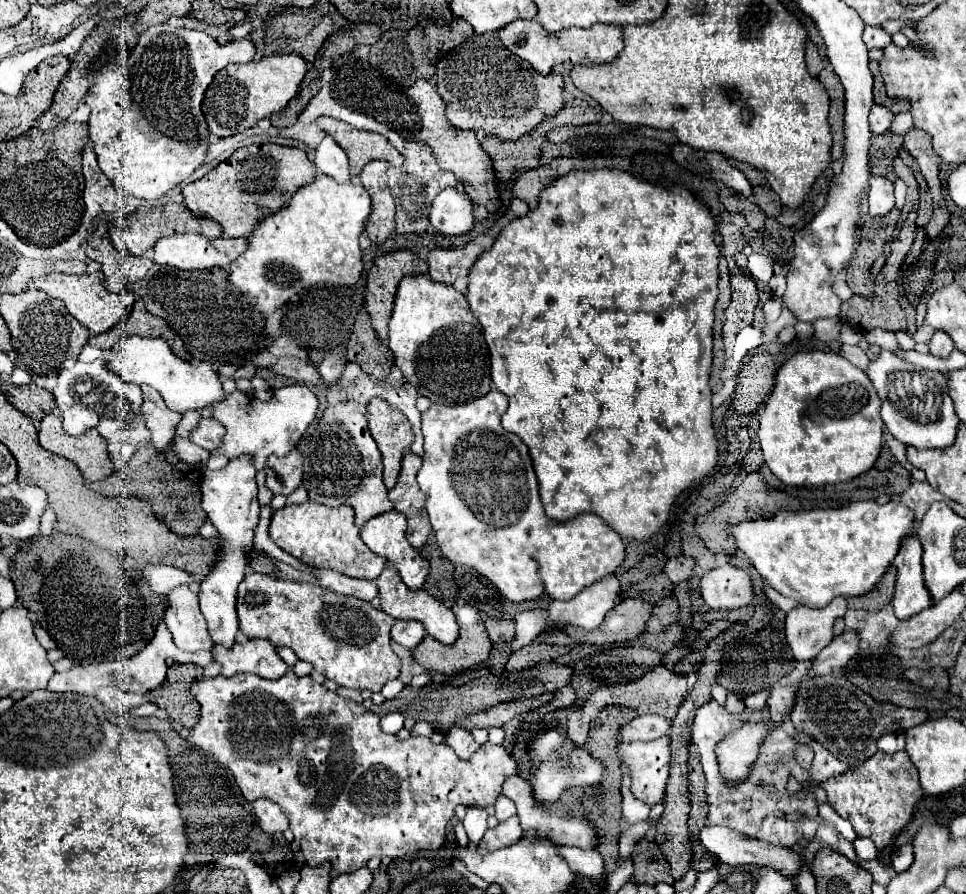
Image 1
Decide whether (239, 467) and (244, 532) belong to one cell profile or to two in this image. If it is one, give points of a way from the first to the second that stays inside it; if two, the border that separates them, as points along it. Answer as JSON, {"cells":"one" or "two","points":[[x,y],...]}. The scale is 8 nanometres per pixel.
{"cells":"one","points":[[244,511]]}

